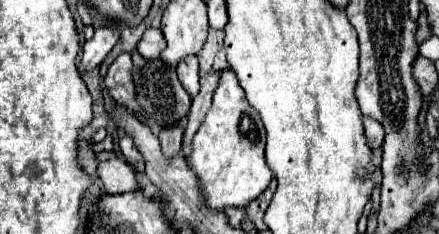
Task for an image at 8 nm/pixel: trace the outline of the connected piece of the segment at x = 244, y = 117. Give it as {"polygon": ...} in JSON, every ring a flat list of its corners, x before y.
{"polygon":[[226,68,214,92,212,108,192,140,192,152,188,156,188,166,194,170,210,210,224,212,226,208,244,208,268,188,274,176,264,160,264,142,266,130,258,112,248,106,236,74]]}

